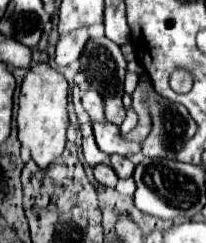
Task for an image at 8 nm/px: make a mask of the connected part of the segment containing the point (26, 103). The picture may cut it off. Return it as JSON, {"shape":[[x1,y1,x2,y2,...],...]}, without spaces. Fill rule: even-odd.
{"shape":[[33,64,21,84,19,92,19,142,29,150,29,156,37,166,45,168,55,162,65,148,65,132,69,126,67,120,67,80,49,64]]}

